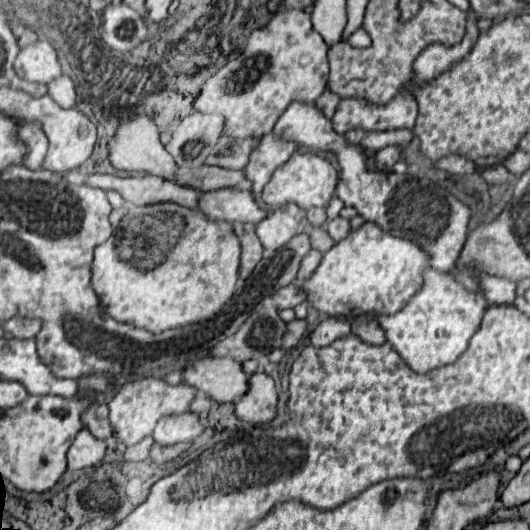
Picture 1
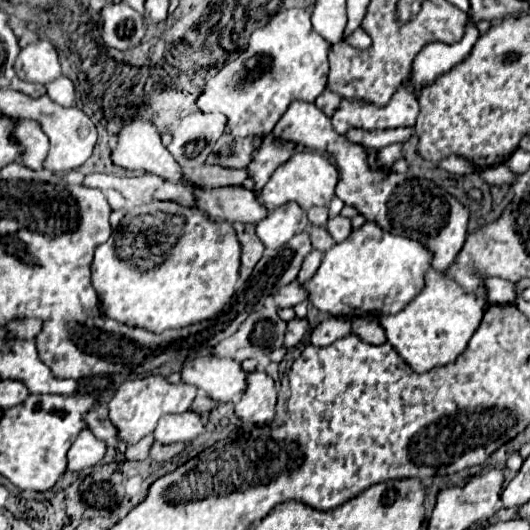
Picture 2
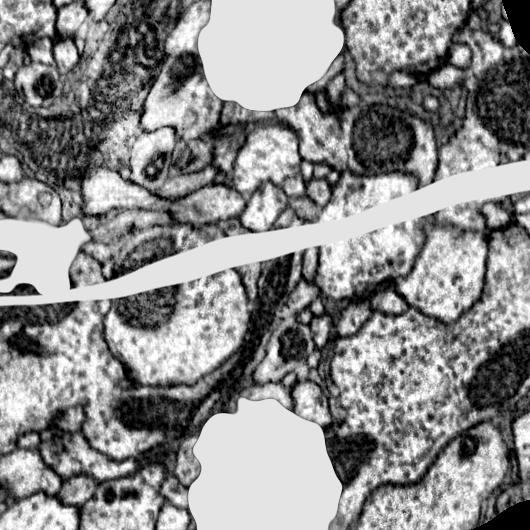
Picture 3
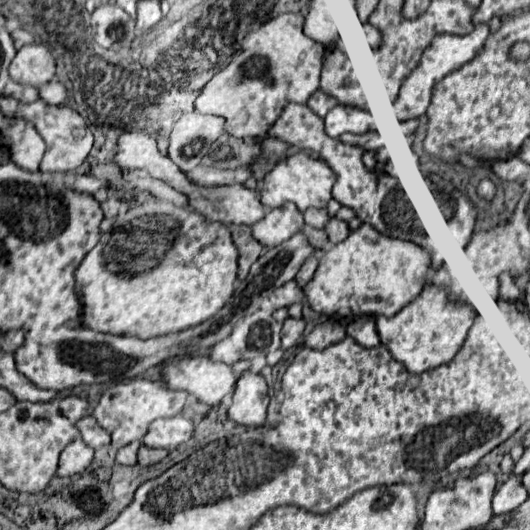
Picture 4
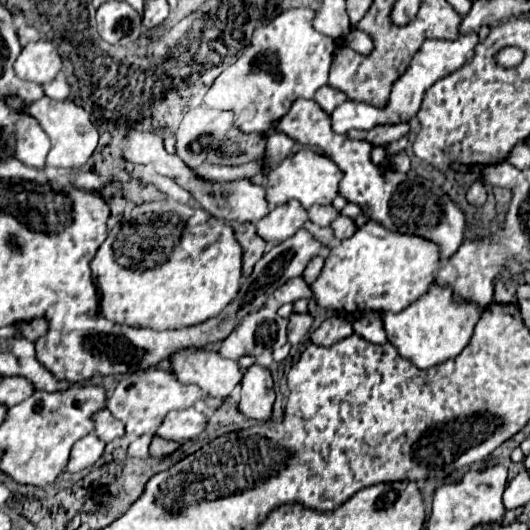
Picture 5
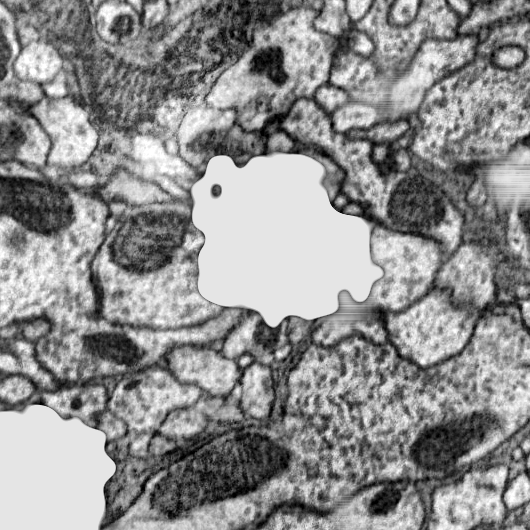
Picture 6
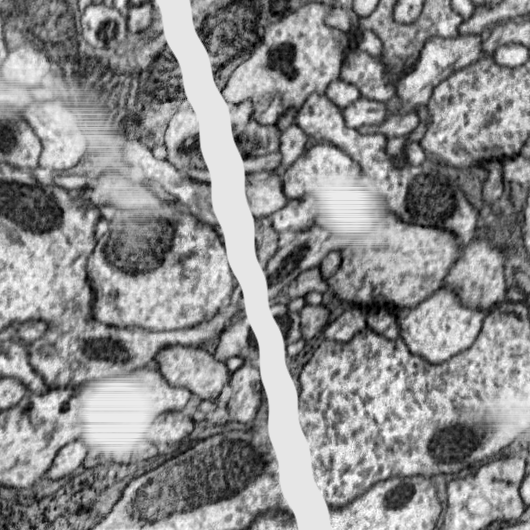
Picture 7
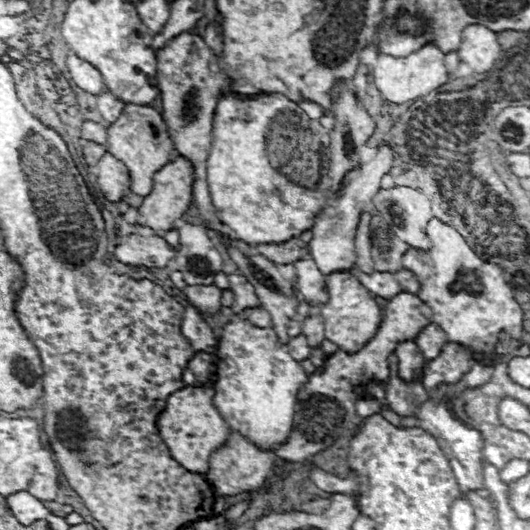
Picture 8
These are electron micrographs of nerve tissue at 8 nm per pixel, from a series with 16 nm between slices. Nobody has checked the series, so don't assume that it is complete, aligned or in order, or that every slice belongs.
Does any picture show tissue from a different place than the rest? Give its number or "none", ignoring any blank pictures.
none

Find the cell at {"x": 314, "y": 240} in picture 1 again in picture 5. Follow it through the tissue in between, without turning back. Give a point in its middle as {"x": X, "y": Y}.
{"x": 325, "y": 235}

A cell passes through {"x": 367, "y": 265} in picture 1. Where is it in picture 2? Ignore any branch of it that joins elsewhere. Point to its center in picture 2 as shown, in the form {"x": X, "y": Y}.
{"x": 372, "y": 272}

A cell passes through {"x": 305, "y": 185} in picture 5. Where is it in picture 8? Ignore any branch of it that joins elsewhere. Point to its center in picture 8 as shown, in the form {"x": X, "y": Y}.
{"x": 351, "y": 315}

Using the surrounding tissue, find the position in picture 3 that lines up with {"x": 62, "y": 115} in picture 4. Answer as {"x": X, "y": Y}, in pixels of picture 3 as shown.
{"x": 23, "y": 187}

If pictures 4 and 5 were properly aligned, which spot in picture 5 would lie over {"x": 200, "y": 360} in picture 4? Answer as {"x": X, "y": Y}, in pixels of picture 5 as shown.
{"x": 208, "y": 355}

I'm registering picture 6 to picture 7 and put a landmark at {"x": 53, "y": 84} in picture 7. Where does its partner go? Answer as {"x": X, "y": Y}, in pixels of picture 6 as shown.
{"x": 65, "y": 80}

